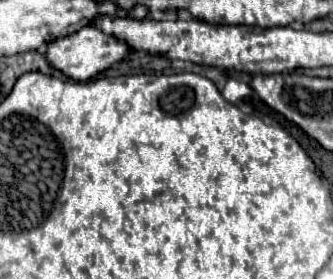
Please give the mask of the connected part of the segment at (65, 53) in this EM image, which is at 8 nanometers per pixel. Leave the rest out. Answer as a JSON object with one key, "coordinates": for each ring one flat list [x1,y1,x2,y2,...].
{"coordinates":[[85,26,67,38,59,38,55,42,49,42,49,50,47,50,47,58,49,58,51,66,61,70,65,76,79,80,79,82,87,82,87,80,95,78,97,74,105,72,113,64,127,60,131,54,133,54,133,48,125,40,119,40,115,36,105,34,97,26]]}

